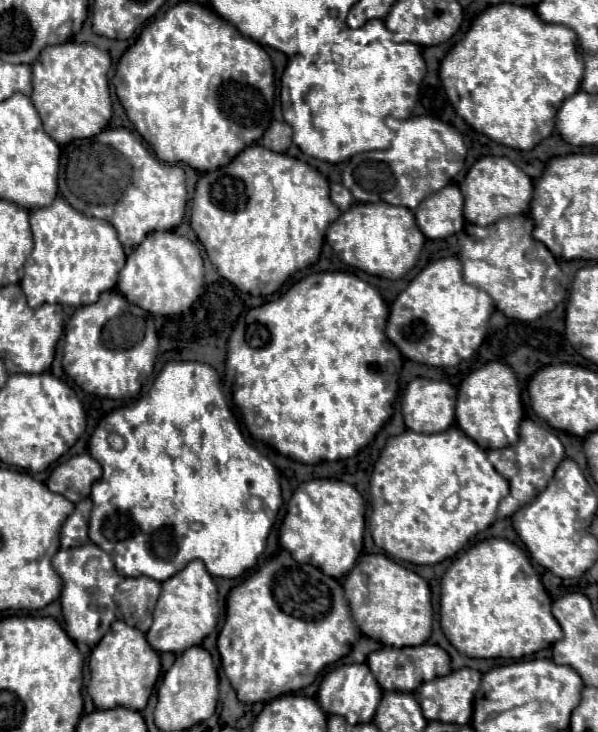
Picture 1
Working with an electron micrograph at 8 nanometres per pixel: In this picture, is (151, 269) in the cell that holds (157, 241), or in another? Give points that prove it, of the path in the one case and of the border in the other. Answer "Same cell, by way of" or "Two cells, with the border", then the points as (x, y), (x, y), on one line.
Same cell, by way of (163, 271)

